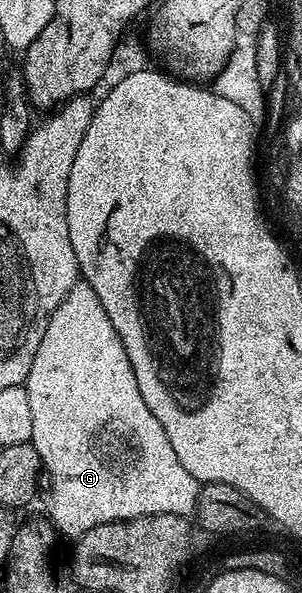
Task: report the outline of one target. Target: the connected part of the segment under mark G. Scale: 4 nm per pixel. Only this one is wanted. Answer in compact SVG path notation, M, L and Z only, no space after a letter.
M79 279L72 287L72 291L68 291L68 295L64 295L60 307L56 307L56 311L52 311L52 319L48 319L44 339L40 339L40 347L36 350L36 359L32 359L32 371L28 371L24 388L28 391L28 403L32 407L32 439L30 444L36 447L36 451L40 455L45 476L47 478L50 476L50 513L48 512L48 519L54 524L54 528L58 530L63 538L77 539L83 537L85 533L92 531L92 527L100 527L104 523L116 523L117 521L136 519L144 515L180 515L181 517L189 518L197 510L200 482L184 468L184 463L180 463L180 458L176 456L176 451L172 451L172 443L168 443L168 435L164 435L164 427L160 427L160 422L156 420L156 415L152 415L152 411L148 411L148 403L144 403L144 395L140 395L140 387L136 383L136 375L132 371L132 363L128 359L128 351L124 351L124 343L120 343L120 335L116 335L116 327L112 327L112 319L108 319L108 311L104 311L104 303L100 303L100 299L96 299L96 291L92 291L92 287L88 282Z

